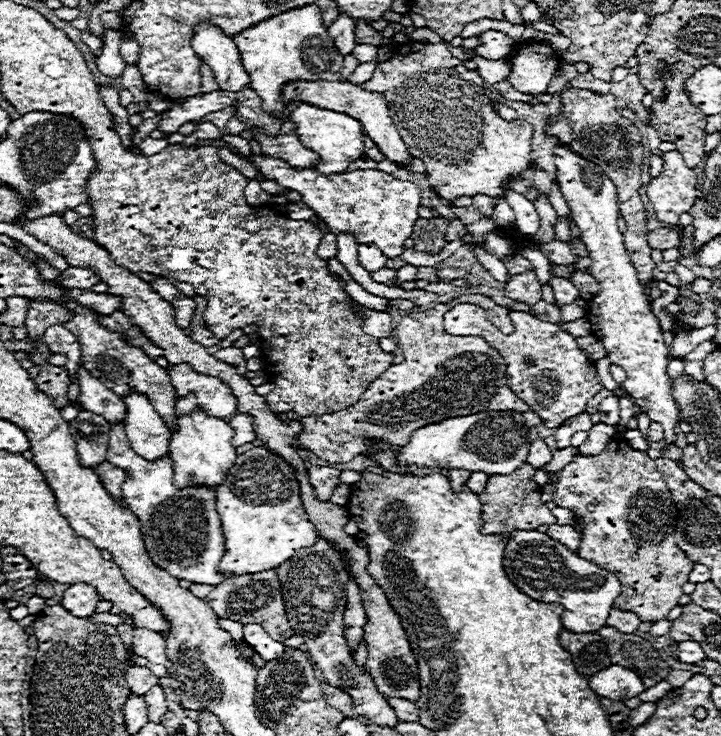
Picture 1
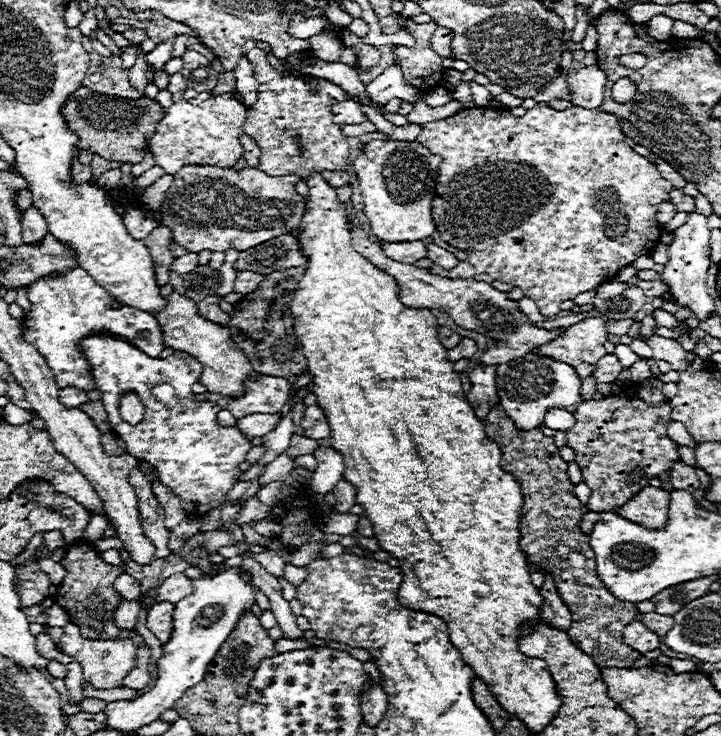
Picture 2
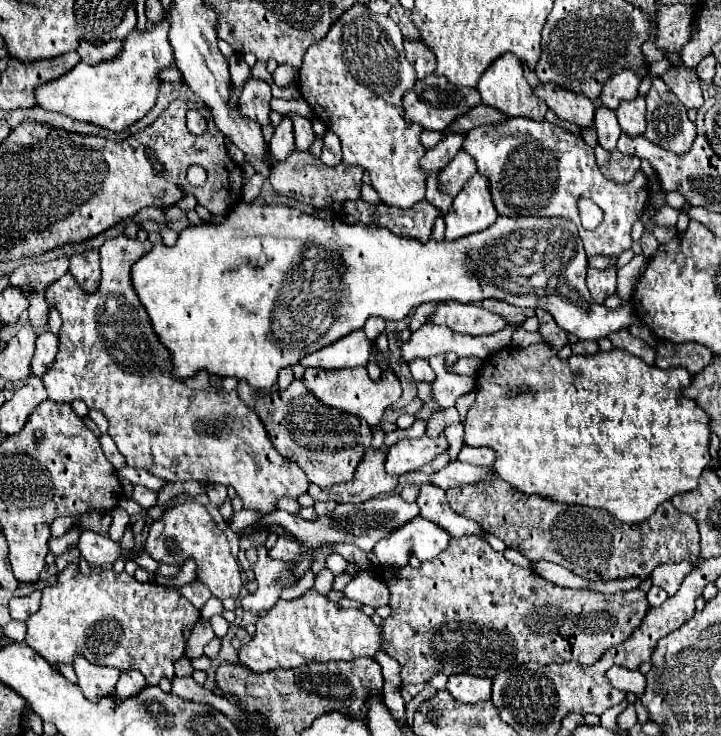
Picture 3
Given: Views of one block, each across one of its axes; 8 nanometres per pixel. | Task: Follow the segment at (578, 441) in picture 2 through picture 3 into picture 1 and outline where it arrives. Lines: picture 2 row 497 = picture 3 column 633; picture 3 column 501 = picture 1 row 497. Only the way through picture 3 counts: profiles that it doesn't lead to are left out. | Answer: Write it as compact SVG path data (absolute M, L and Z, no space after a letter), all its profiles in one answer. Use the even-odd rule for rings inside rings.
M616 436L602 454L578 454L552 478L550 482L556 488L552 494L554 504L572 510L584 526L578 550L580 558L588 558L596 562L596 566L612 570L624 586L614 608L632 612L642 622L664 620L668 612L678 606L682 584L688 582L692 562L676 546L676 506L654 460Z

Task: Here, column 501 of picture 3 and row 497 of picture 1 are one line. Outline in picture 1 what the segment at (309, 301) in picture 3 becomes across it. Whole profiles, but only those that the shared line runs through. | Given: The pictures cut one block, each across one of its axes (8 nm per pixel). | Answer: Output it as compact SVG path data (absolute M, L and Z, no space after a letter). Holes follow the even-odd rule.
M252 448L250 452L240 454L236 458L232 470L228 470L224 482L220 484L216 492L216 512L220 514L222 532L226 538L226 554L218 570L224 572L226 576L228 574L234 574L234 576L254 574L254 572L278 568L282 562L292 558L298 550L310 548L318 538L312 522L306 520L294 468L284 458L280 458L278 454L266 448Z

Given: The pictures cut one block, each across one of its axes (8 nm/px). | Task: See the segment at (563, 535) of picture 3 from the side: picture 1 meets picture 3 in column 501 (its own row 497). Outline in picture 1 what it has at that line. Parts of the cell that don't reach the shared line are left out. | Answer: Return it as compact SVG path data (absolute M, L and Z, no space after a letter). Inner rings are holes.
M524 464L508 476L490 476L484 492L480 494L482 504L482 534L502 534L512 530L536 530L542 524L556 524L556 518L546 504L540 502L540 486L534 482L534 468Z

